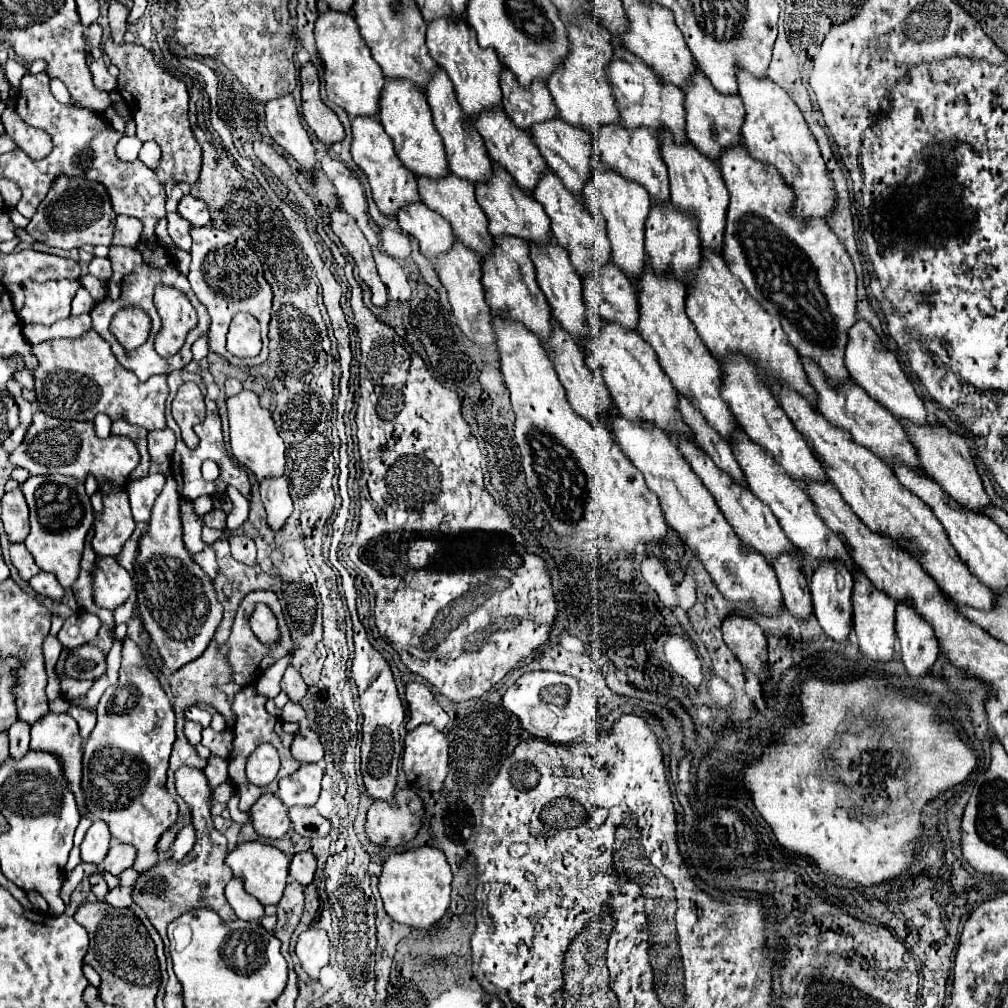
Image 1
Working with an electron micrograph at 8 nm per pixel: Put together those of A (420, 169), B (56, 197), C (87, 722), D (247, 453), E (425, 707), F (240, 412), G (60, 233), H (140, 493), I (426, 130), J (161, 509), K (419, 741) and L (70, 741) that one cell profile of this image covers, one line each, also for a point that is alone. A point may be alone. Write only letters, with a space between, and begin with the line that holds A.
A I
B G
C
D F
E
H
J
K
L

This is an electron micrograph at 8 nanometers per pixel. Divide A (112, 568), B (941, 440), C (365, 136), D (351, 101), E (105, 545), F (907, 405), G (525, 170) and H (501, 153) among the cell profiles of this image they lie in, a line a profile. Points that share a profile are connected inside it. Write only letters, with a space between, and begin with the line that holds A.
A
B
C
D
E
F
G H

